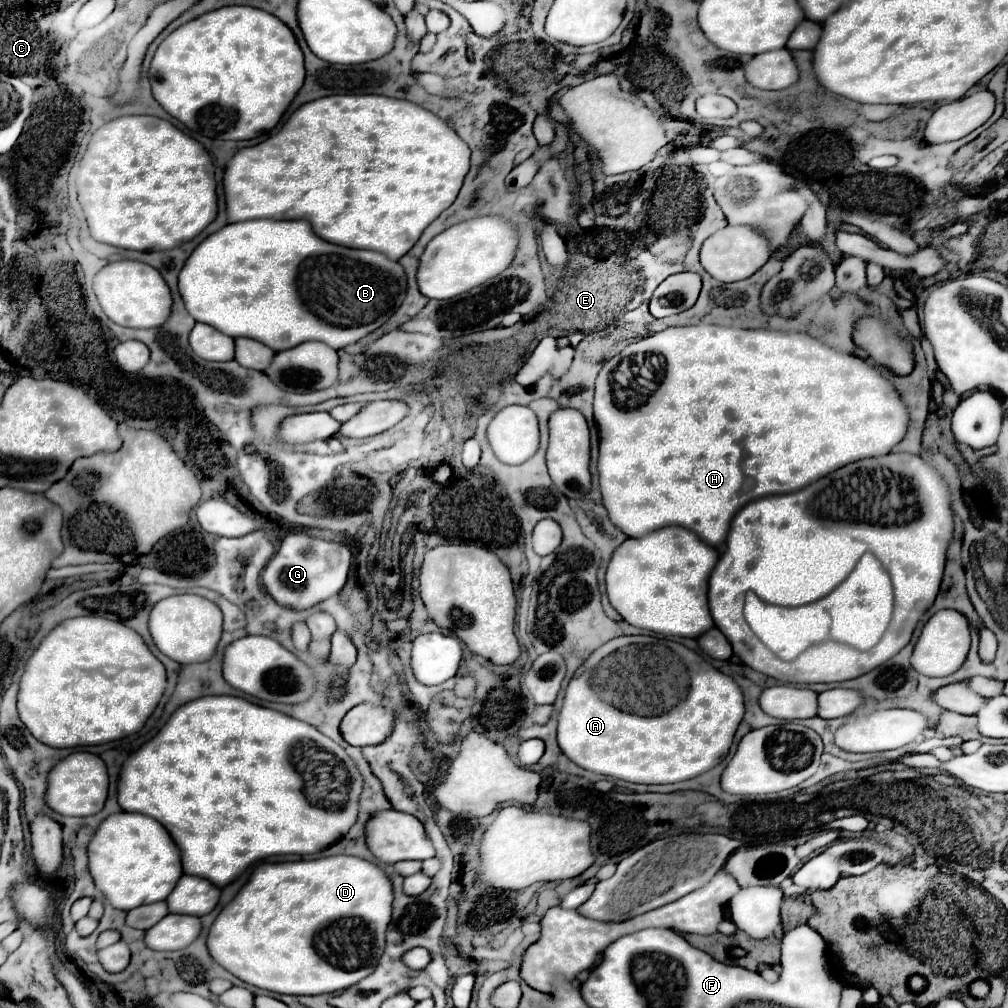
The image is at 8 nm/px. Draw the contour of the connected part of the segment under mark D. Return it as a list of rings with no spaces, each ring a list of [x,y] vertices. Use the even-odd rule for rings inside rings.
[[[330,856],[280,864],[264,862],[252,872],[248,884],[214,920],[208,934],[208,950],[228,972],[264,990],[296,988],[272,992],[308,996],[346,990],[372,974],[378,958],[384,954],[386,928],[392,918],[392,900],[392,882],[384,870],[356,856]]]

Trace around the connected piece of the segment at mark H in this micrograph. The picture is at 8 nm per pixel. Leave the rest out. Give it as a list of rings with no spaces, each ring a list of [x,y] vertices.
[[[696,324],[684,328],[666,328],[658,334],[652,334],[642,340],[654,340],[648,344],[652,352],[660,352],[666,360],[666,376],[662,386],[652,394],[652,398],[636,408],[636,410],[620,410],[614,404],[604,400],[604,376],[596,380],[596,396],[594,396],[594,418],[600,430],[600,458],[598,458],[598,472],[600,472],[600,492],[602,502],[608,510],[608,516],[616,528],[620,528],[630,538],[640,538],[648,532],[654,532],[664,526],[684,526],[696,532],[704,542],[710,546],[720,546],[726,542],[728,528],[736,512],[746,506],[748,502],[770,496],[770,494],[788,494],[796,492],[836,468],[850,464],[852,460],[862,460],[868,456],[882,456],[888,454],[908,430],[908,408],[900,400],[896,388],[882,376],[876,366],[866,364],[860,356],[842,354],[834,348],[822,344],[818,338],[806,332],[780,332],[780,330],[742,330],[742,328],[728,328],[728,326],[712,326],[712,324]]]

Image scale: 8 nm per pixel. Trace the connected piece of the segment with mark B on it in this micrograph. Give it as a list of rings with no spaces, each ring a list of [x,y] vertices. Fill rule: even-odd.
[[[264,218],[264,220],[246,220],[246,222],[228,224],[222,230],[218,230],[216,234],[208,236],[190,254],[190,258],[186,260],[184,268],[180,270],[178,288],[180,288],[180,294],[184,298],[186,310],[194,316],[194,320],[210,324],[216,330],[224,332],[226,336],[232,336],[232,338],[240,338],[240,336],[254,338],[254,340],[260,340],[262,344],[270,346],[274,352],[282,352],[282,350],[294,348],[296,344],[302,344],[302,342],[308,342],[308,340],[320,340],[320,342],[326,342],[328,346],[340,350],[340,348],[346,348],[346,346],[362,340],[366,334],[374,332],[376,328],[380,328],[396,312],[396,308],[402,304],[402,300],[406,296],[406,272],[404,272],[404,268],[398,262],[390,260],[382,252],[356,250],[356,248],[346,248],[346,246],[338,246],[338,244],[330,244],[330,242],[322,240],[320,236],[314,234],[314,230],[312,230],[308,220],[272,220],[272,218]]]

